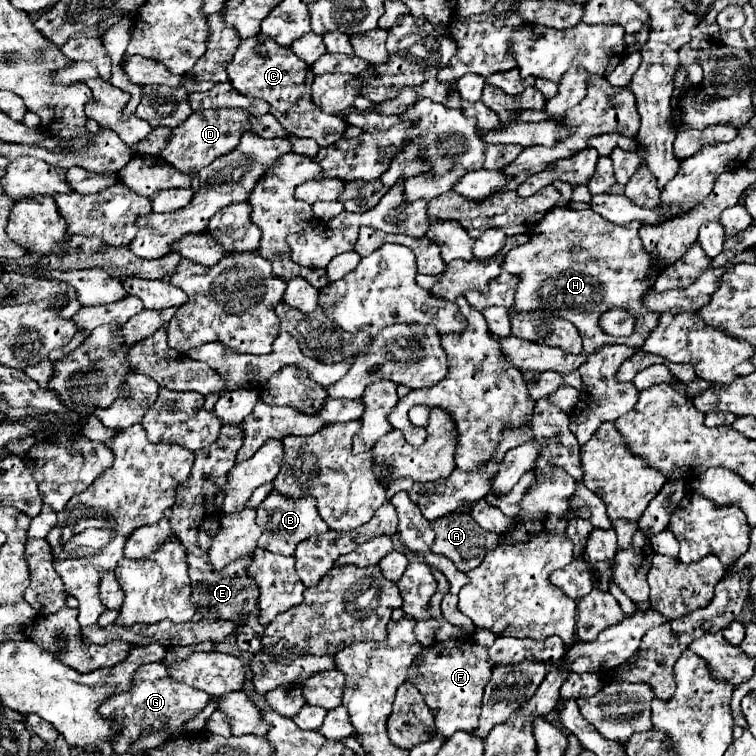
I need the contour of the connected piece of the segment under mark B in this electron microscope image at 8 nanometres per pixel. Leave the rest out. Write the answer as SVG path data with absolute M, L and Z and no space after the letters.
M272 490L256 508L256 524L262 528L262 536L258 540L258 548L270 550L282 556L294 556L296 544L328 530L328 524L318 516L318 508L312 496L302 496L302 500L288 500L288 496L280 496L278 490Z

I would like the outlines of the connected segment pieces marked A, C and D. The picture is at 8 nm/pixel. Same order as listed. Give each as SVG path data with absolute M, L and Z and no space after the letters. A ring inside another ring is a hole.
M454 512L442 520L432 520L430 528L436 532L434 552L450 558L458 570L474 570L486 552L498 546L498 536L480 528L470 514Z
M258 36L244 38L226 70L230 84L234 84L234 88L244 96L266 100L270 104L270 114L276 116L276 120L290 134L312 138L318 142L320 148L326 148L334 144L346 130L344 120L334 114L326 114L318 106L314 106L310 96L314 74L310 72L310 66L294 56L290 48L282 48L280 44L274 44L274 40L260 40ZM260 46L266 48L266 56L258 56Z
M216 108L194 112L178 128L172 130L172 140L160 156L180 172L188 172L190 168L200 170L236 148L240 136L250 128L250 118L252 116L248 112L242 112L242 108Z

